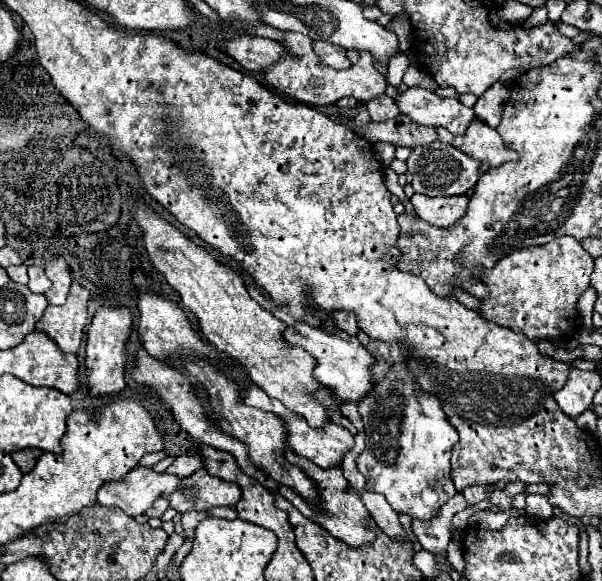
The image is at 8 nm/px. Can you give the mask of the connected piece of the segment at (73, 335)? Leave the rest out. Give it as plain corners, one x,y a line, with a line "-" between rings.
73,283
67,303
61,307
49,305
39,325
35,325
35,331
47,333
47,337
55,341
63,353
77,353
87,325
87,301
89,291
79,283

